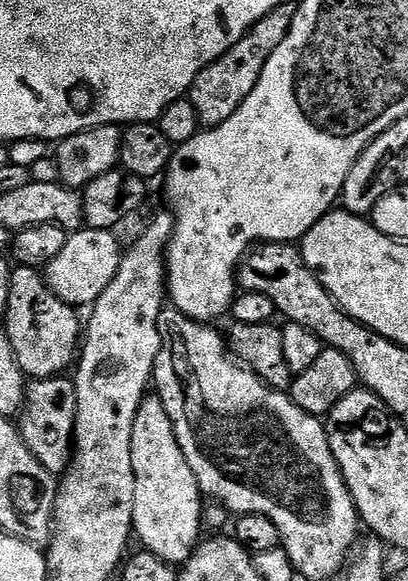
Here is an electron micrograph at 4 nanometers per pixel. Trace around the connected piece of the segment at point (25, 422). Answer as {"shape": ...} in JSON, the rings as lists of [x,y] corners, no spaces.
{"shape":[[[70,378],[36,379],[27,383],[27,399],[17,416],[19,436],[50,475],[62,477],[71,466],[76,421],[77,389]]]}

